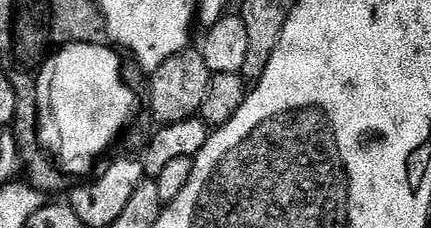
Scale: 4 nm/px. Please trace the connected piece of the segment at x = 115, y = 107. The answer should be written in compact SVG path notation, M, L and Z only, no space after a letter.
M74 48L69 53L62 53L57 57L57 62L49 66L46 79L48 84L40 92L40 125L44 125L44 145L48 145L52 153L60 153L60 161L64 161L68 169L76 169L76 179L83 178L84 163L99 159L115 143L116 136L127 127L132 108L136 105L133 86L125 80L121 70L117 71L112 53L93 48Z

